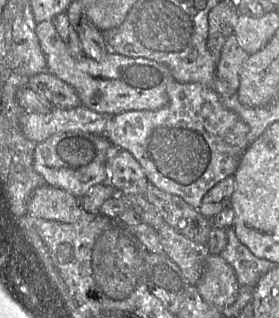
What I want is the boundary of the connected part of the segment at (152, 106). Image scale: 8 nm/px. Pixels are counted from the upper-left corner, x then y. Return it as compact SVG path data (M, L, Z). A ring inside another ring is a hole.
M53 20L37 23L36 34L46 57L48 71L71 85L81 103L96 111L116 115L132 110L158 110L168 103L168 86L175 81L170 69L143 57L128 57L110 51L100 60L70 53Z

